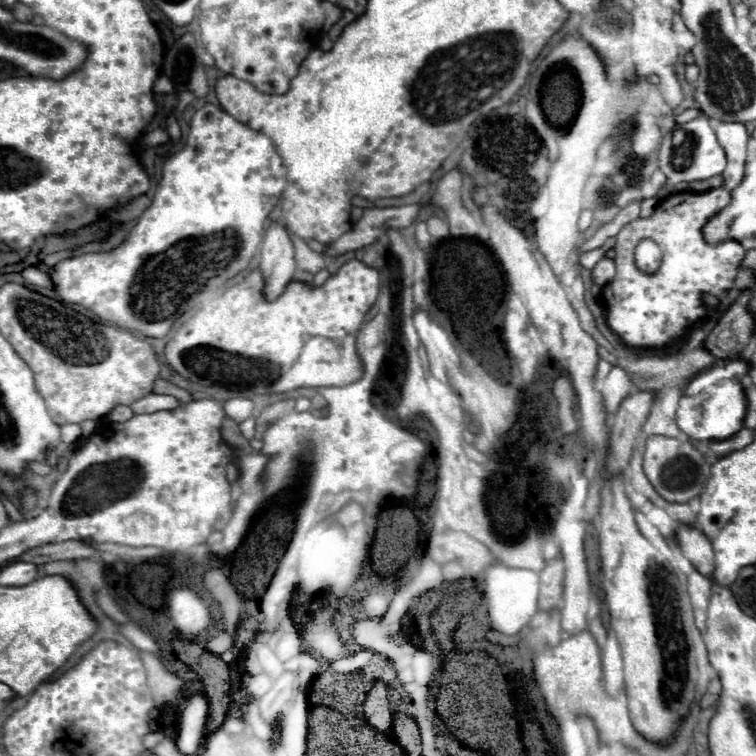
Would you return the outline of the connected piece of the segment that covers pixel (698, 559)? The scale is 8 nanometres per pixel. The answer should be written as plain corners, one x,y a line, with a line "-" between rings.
682,525
676,529
676,539
682,553
692,561
692,565
700,573
712,575
712,569
714,569
712,545
710,541
706,541
706,535
702,533
702,529
698,529
696,525

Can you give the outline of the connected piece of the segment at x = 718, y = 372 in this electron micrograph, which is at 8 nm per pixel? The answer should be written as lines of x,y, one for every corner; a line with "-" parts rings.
738,357
716,361
712,367
694,375
680,397
680,405
676,411
678,427
694,441
720,441
738,433
738,429
744,427
746,417
746,391
740,379
746,377
748,371
750,363

